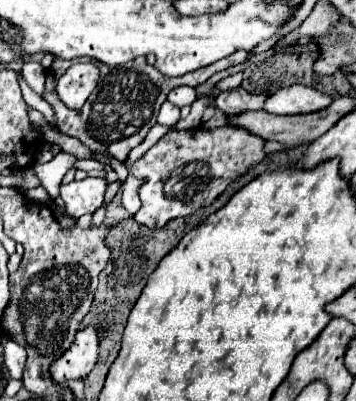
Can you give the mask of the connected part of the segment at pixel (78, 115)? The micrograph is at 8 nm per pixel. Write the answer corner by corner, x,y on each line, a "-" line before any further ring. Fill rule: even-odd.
240,50
230,54
228,58
222,58
202,70
194,70
182,78
166,78
162,76
154,66
150,66
146,62
146,58
138,58
132,60
124,66
106,66
106,64
98,64
100,72
104,72
104,82
98,84
98,90
92,94
92,102
88,102
88,108
82,110
68,110
58,94
56,94
56,80
74,64
74,60
54,60
52,68
46,70
46,92
44,92
44,100
54,108
56,112
56,124
58,130
62,134
74,136
78,138
84,146
88,146
92,152
96,154
112,154
116,160
126,160
128,152
138,146
144,136
148,134
148,130
156,124
156,116
160,110
160,104
166,100
168,92
180,84
184,86
198,86
202,82
206,82
212,74
226,70
228,66
236,66
240,62
244,62
248,56
248,52
-
92,104
92,106
90,106

